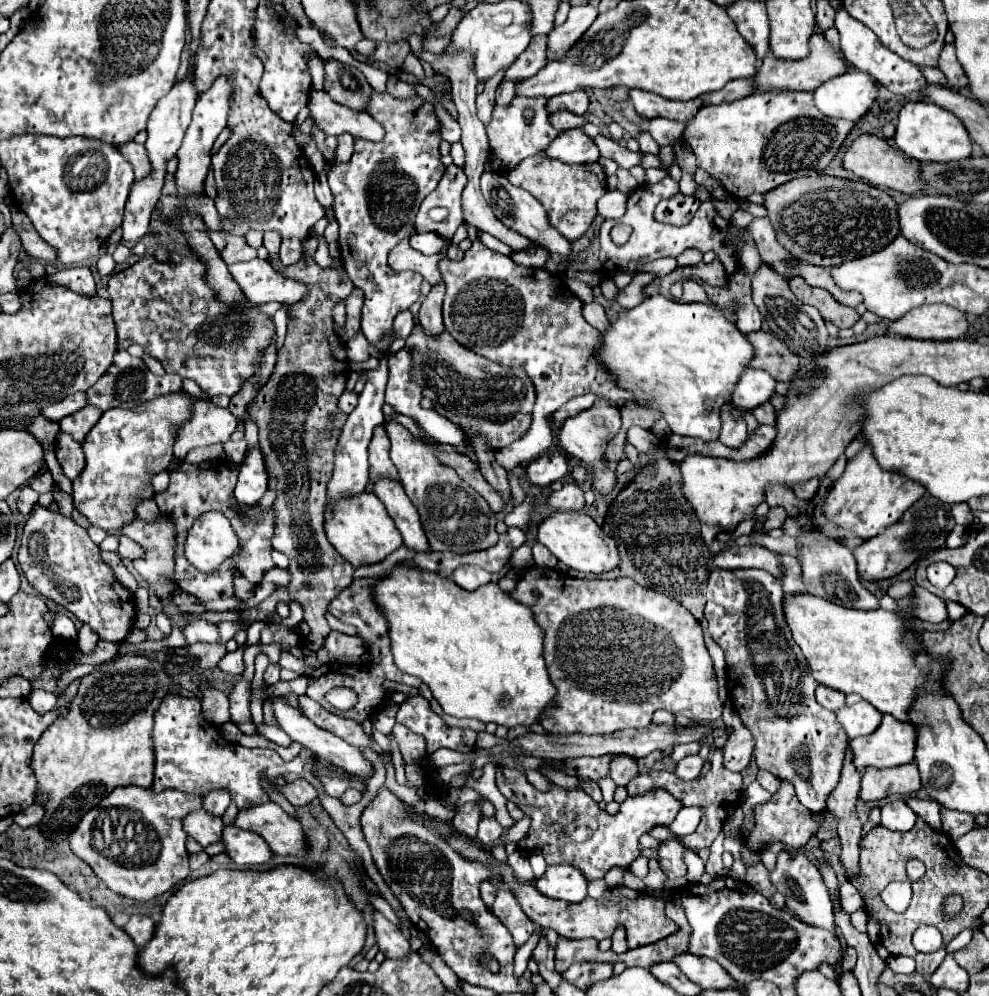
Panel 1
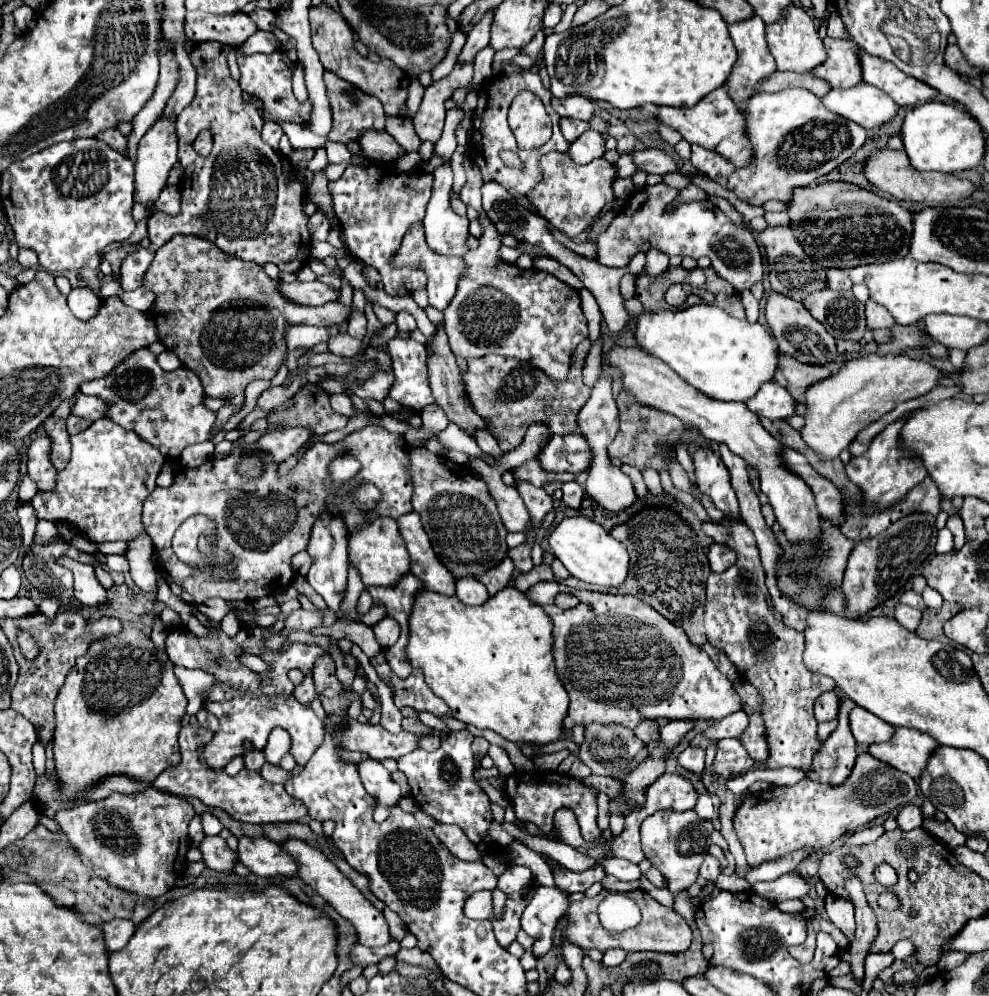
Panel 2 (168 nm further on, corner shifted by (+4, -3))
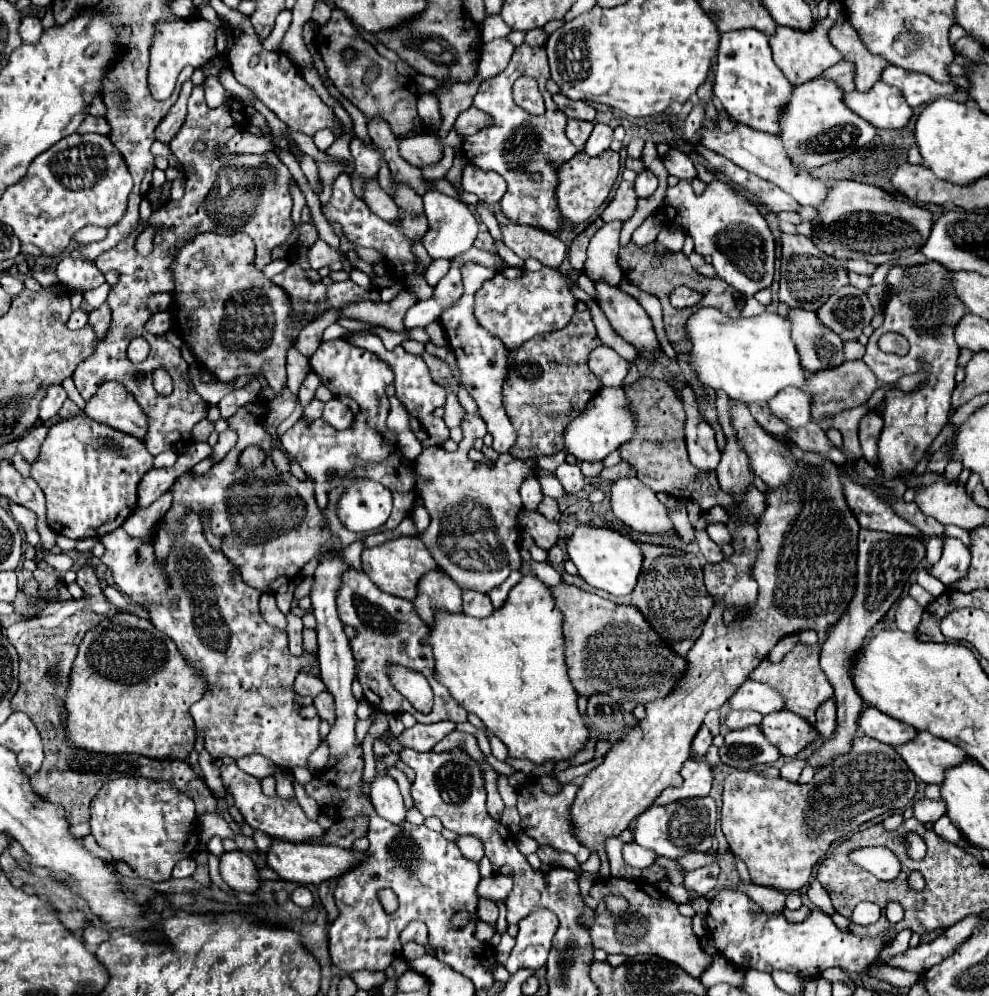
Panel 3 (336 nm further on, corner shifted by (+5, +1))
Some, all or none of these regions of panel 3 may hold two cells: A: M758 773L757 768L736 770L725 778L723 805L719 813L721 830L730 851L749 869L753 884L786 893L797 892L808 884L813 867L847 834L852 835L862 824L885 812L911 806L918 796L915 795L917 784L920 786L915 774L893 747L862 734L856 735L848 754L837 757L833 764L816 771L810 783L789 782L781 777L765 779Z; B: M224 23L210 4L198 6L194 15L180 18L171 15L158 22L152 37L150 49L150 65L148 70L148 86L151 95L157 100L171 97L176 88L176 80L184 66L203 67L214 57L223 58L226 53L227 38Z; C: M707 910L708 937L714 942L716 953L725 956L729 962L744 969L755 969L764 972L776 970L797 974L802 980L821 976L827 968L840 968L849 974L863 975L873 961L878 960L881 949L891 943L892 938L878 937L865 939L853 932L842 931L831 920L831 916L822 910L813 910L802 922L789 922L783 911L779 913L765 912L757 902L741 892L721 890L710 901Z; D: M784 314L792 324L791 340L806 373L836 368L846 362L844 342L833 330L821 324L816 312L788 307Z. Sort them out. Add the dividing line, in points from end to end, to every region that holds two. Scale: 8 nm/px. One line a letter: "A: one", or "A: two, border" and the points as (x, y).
A: one
B: one
C: one
D: one

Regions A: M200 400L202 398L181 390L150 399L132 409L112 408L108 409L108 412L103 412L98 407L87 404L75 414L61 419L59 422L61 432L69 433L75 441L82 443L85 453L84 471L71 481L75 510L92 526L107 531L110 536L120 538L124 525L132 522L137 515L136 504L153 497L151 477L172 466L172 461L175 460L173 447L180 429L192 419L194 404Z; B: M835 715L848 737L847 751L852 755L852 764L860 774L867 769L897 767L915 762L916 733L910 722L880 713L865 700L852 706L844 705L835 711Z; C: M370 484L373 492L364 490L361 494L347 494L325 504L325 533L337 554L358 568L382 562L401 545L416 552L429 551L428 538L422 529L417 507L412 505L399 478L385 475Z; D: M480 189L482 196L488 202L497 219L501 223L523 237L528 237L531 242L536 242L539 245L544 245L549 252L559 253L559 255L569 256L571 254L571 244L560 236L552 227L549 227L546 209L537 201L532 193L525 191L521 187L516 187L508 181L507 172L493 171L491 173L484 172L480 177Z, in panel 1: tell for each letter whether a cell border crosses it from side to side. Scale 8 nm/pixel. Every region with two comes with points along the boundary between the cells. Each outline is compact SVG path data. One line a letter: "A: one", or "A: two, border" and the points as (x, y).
A: two, border (103, 412), (92, 427), (82, 442)
B: two, border (883, 714), (874, 731), (848, 740)
C: two, border (374, 492), (392, 519), (403, 544)
D: one

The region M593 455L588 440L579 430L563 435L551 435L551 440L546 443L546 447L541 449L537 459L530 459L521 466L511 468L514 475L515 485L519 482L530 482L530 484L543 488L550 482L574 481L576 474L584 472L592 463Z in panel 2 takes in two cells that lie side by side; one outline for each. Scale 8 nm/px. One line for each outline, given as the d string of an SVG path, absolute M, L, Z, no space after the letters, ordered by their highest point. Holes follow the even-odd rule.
M579 430L563 435L551 435L551 440L546 443L546 447L541 449L537 460L540 461L541 469L548 473L573 473L578 474L589 468L593 455L588 440Z
M530 459L521 466L511 468L511 472L514 475L515 485L519 482L530 482L530 484L543 488L550 482L566 482L574 481L576 478L573 473L548 473L547 470L541 469L540 461L537 459Z

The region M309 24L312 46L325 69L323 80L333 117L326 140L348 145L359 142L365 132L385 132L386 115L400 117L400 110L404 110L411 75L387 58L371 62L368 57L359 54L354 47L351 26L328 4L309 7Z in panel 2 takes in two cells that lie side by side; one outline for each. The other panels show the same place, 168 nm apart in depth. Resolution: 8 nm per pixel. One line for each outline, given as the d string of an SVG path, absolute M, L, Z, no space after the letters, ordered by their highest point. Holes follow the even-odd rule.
M328 4L309 7L309 24L312 46L325 71L336 74L337 78L356 86L364 94L378 98L388 116L400 117L400 110L404 110L408 98L411 75L406 74L387 58L381 59L379 62L371 62L368 57L365 58L359 54L354 47L355 40L351 26L346 23L346 19L341 16L341 13L333 10Z
M324 71L323 80L333 117L332 128L325 137L328 142L348 145L351 142L359 142L365 132L385 132L387 114L378 98L364 94L356 86L337 78L336 74L329 71Z

